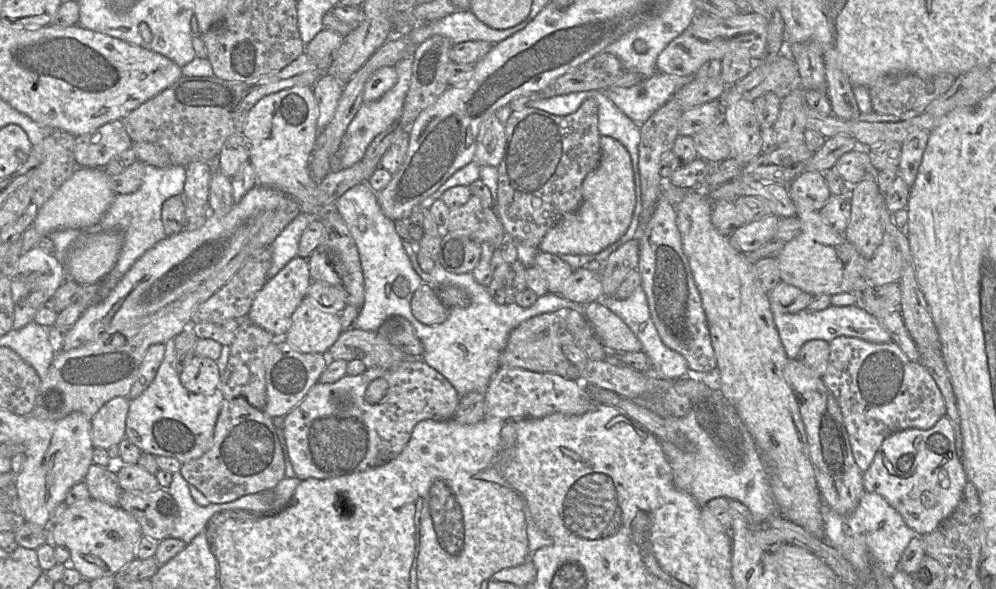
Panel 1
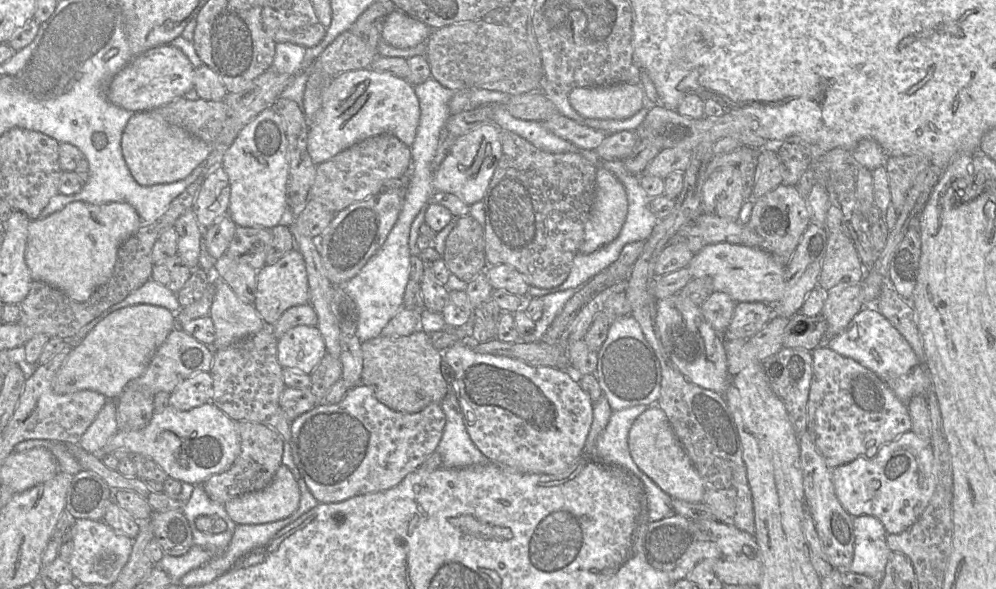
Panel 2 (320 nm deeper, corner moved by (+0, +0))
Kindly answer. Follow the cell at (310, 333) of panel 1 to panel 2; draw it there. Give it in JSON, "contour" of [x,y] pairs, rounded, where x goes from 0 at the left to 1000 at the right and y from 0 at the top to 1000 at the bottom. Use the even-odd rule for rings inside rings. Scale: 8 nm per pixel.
{"contour":[[[317,553],[294,555],[279,576],[278,608],[284,625],[312,635],[326,601],[325,576]]]}

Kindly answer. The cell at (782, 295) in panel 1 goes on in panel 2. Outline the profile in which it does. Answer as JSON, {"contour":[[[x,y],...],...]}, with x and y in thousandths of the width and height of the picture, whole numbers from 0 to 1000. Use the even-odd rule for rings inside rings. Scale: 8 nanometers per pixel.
{"contour":[[[765,513],[740,514],[728,574],[752,576],[764,562],[776,537],[775,518]]]}

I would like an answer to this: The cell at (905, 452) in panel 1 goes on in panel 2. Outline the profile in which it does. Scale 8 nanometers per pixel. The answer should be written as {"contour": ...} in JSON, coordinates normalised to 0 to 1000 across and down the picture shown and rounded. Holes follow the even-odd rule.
{"contour":[[[915,730],[886,756],[874,778],[862,776],[835,796],[838,839],[848,868],[856,878],[871,874],[881,879],[891,907],[904,907],[922,883],[940,834],[941,810],[941,788],[935,747],[927,747]]]}

